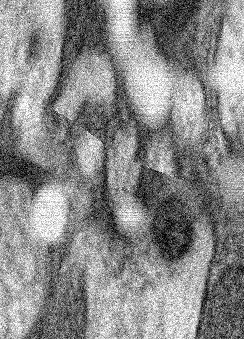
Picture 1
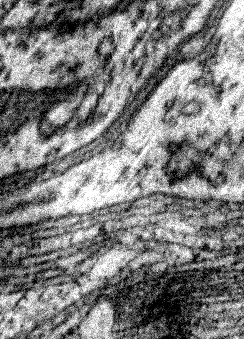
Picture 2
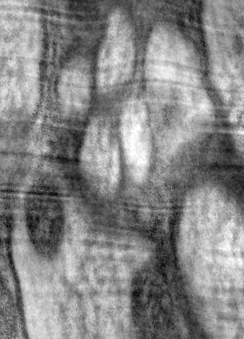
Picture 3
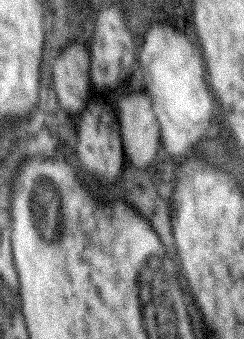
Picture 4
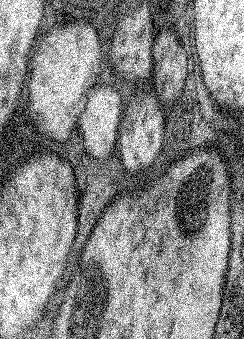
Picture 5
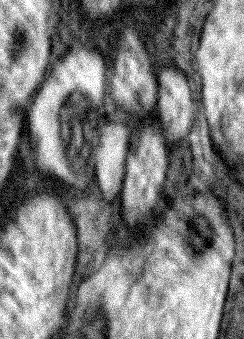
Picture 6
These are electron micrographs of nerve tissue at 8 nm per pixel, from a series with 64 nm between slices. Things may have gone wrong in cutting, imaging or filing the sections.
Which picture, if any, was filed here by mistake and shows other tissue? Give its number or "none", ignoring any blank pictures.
2

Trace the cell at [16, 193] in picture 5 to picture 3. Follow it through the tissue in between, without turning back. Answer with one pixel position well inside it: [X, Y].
[219, 254]

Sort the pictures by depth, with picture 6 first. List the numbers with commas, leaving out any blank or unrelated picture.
6, 1, 3, 4, 5

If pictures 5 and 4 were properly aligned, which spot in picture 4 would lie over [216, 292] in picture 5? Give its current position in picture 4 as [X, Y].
[27, 295]

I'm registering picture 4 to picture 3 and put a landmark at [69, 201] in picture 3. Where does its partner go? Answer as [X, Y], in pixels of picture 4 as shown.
[70, 202]

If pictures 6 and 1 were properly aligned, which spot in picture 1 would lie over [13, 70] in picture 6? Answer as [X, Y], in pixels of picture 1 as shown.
[30, 76]

